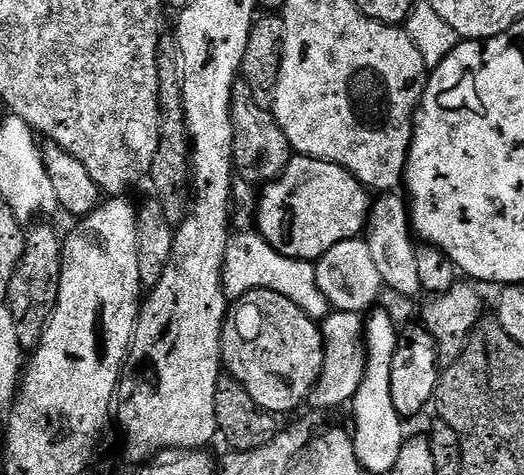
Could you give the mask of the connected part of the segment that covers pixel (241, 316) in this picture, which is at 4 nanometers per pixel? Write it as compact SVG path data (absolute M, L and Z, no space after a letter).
M257 288L229 305L222 324L222 367L265 412L281 414L305 405L322 377L323 366L319 321L308 318L284 294Z

